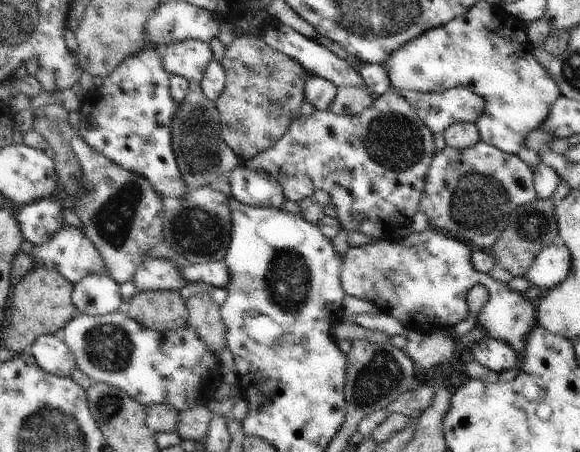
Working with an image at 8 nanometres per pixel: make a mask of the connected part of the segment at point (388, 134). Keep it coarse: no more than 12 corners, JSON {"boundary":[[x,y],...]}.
{"boundary":[[399,90],[296,116],[245,161],[286,199],[327,191],[345,231],[391,240],[436,152]]}

